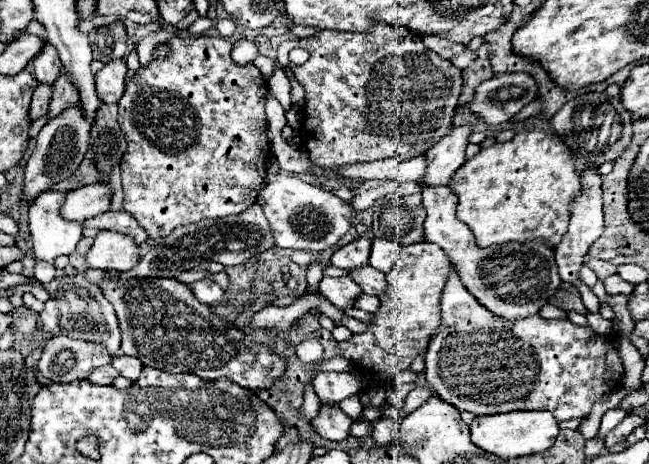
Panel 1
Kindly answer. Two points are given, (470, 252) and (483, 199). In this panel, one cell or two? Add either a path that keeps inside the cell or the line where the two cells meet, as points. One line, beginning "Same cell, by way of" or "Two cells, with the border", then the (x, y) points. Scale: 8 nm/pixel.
Two cells, with the border (450, 184), (453, 192), (456, 192), (458, 200), (456, 217), (462, 223), (468, 225), (475, 237), (476, 245), (486, 248), (514, 242)

